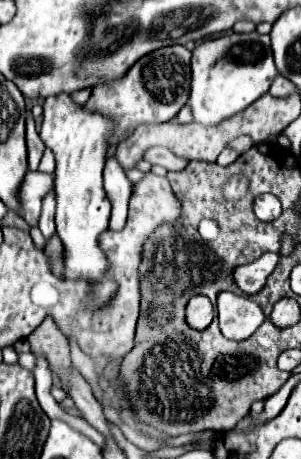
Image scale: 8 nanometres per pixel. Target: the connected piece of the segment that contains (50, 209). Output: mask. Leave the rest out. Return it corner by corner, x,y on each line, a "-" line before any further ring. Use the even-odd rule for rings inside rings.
54,191
48,193
48,197
44,199
44,205
42,205
42,217
40,217
40,231
44,235
46,241
50,241
50,237
56,233
54,231
54,209
56,209
56,201
54,201

